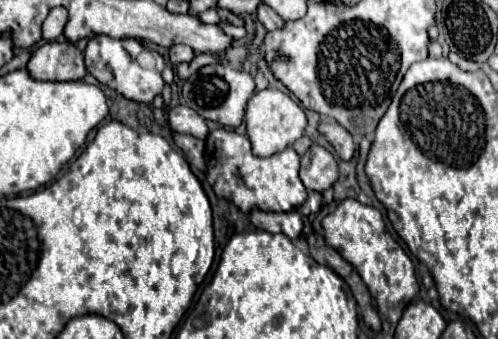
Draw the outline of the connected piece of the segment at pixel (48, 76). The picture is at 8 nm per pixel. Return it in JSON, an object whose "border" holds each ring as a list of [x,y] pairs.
{"border":[[[47,42],[41,46],[27,64],[29,74],[35,80],[53,80],[53,82],[71,82],[83,80],[87,74],[83,54],[75,44]]]}

